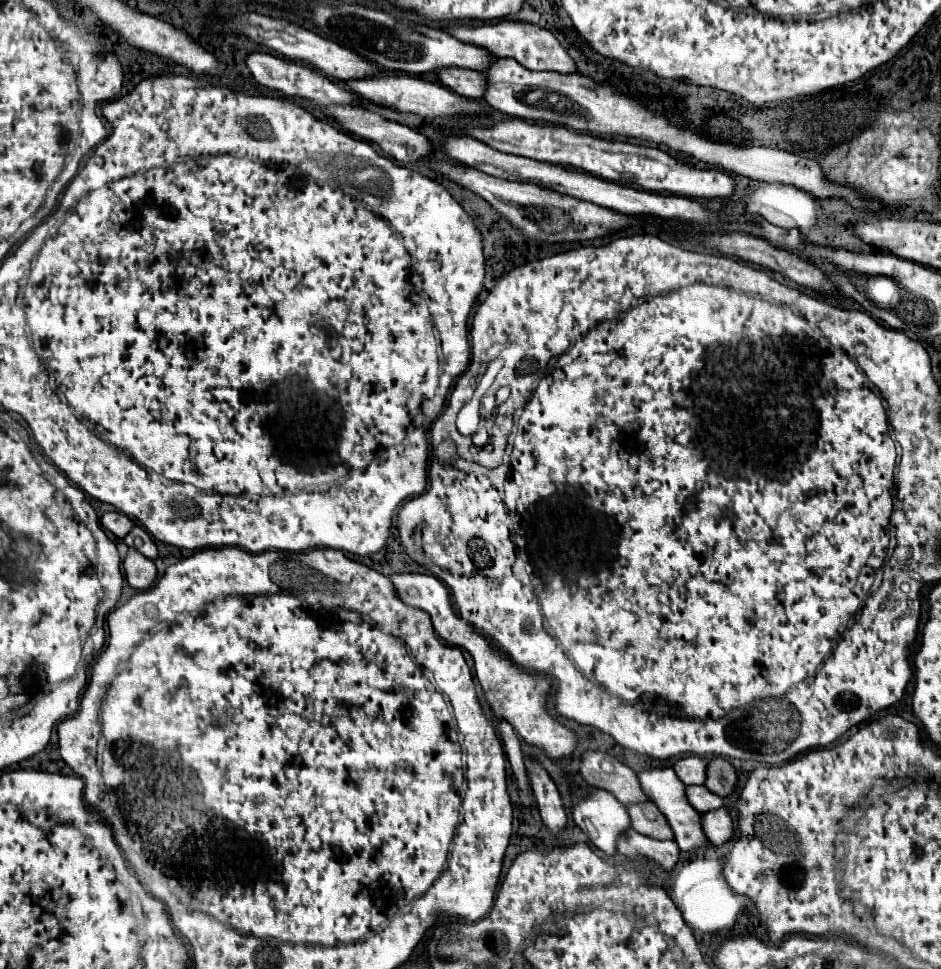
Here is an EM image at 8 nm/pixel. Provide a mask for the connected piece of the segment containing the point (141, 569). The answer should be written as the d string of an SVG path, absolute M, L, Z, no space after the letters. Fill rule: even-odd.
M128 551L124 559L124 575L130 587L148 589L156 579L156 567L150 559L144 559L138 551Z

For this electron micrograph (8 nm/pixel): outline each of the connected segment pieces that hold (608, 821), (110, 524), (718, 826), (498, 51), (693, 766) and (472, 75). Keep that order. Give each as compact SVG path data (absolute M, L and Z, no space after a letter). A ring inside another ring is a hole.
M592 789L590 795L574 807L574 821L592 845L606 855L616 855L616 839L630 829L626 807L602 789Z
M118 511L104 513L104 517L100 521L102 521L102 527L108 529L110 533L114 533L118 539L122 539L124 535L128 535L132 531L132 527L134 527L134 521L128 519L126 515L118 513Z
M728 809L704 813L702 815L702 825L704 825L704 833L708 835L708 839L716 847L724 845L734 835L734 823L732 823L732 815L730 815Z
M500 21L500 23L484 23L484 25L458 25L450 33L460 37L466 43L474 43L480 47L486 47L496 57L510 57L516 59L522 67L530 71L556 71L556 73L576 73L576 65L572 57L564 51L564 47L558 43L558 39L536 25L524 23L524 21Z
M690 755L690 757L682 757L680 761L676 761L674 771L680 777L680 781L686 785L704 785L706 765L708 765L708 761L704 757Z
M456 67L440 69L438 79L442 81L444 87L468 99L482 99L486 83L488 83L486 73L478 73L470 69L456 69Z

